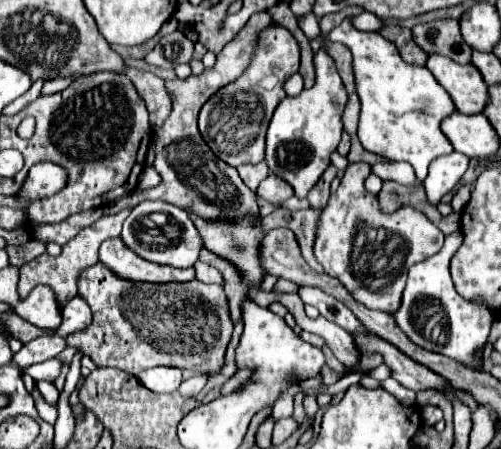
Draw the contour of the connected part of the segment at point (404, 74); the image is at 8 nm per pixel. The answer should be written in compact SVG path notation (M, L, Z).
M345 18L337 28L333 28L329 32L329 40L345 44L353 54L353 72L361 98L357 136L363 148L391 160L409 162L415 168L417 180L423 182L429 164L435 158L453 152L451 142L441 132L441 120L451 116L451 112L457 112L451 96L427 68L407 64L399 56L395 44L385 40L379 32L357 30L351 18Z

